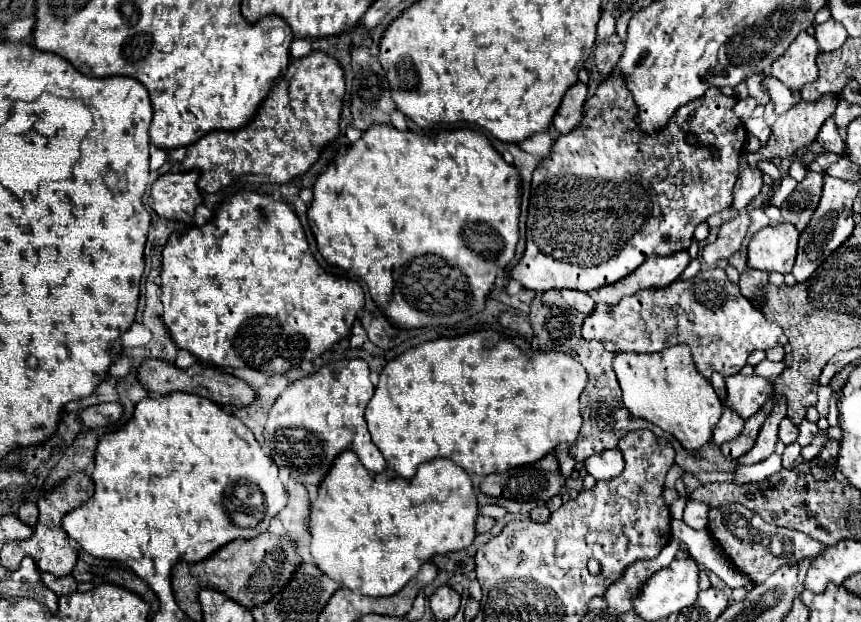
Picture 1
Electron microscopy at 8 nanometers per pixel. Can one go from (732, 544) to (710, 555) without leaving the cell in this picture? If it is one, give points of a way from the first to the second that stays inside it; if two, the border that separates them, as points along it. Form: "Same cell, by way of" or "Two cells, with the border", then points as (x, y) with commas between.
Two cells, with the border (707, 529), (713, 535), (714, 541), (720, 544), (722, 551), (725, 552), (725, 556), (745, 576), (749, 577), (750, 583)

